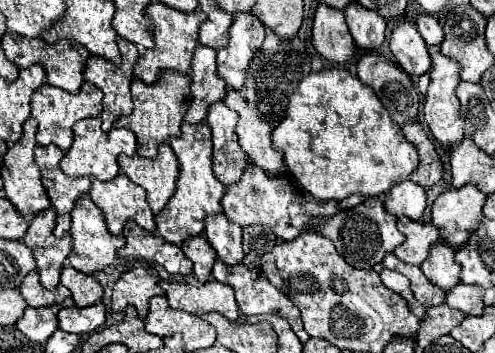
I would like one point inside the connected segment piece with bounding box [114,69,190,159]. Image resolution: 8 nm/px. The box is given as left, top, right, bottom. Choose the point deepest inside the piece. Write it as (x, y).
(159, 109)

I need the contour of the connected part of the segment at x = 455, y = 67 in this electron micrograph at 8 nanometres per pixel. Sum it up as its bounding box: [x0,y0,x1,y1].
[424,47,464,147]

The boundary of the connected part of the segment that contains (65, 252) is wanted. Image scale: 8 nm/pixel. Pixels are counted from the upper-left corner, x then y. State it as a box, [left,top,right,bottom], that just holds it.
[24,207,72,289]

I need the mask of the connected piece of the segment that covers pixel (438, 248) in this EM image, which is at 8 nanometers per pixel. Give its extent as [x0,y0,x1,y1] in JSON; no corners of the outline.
[422,241,460,291]

